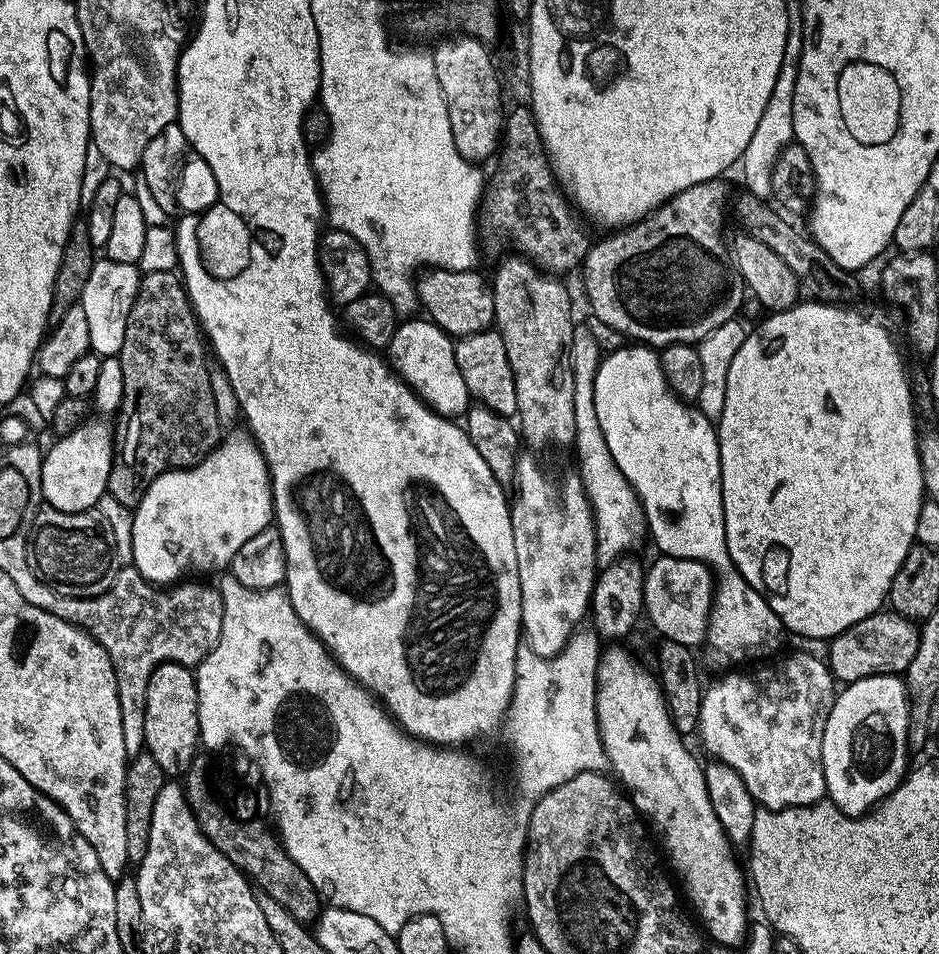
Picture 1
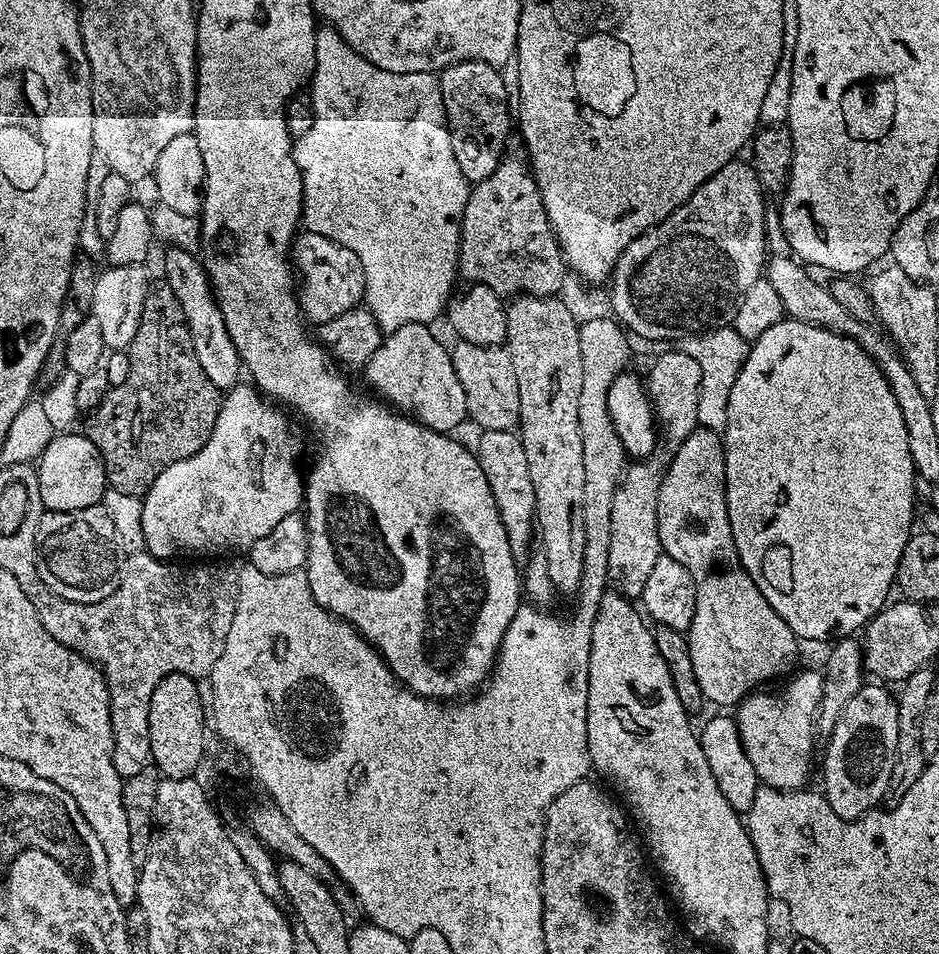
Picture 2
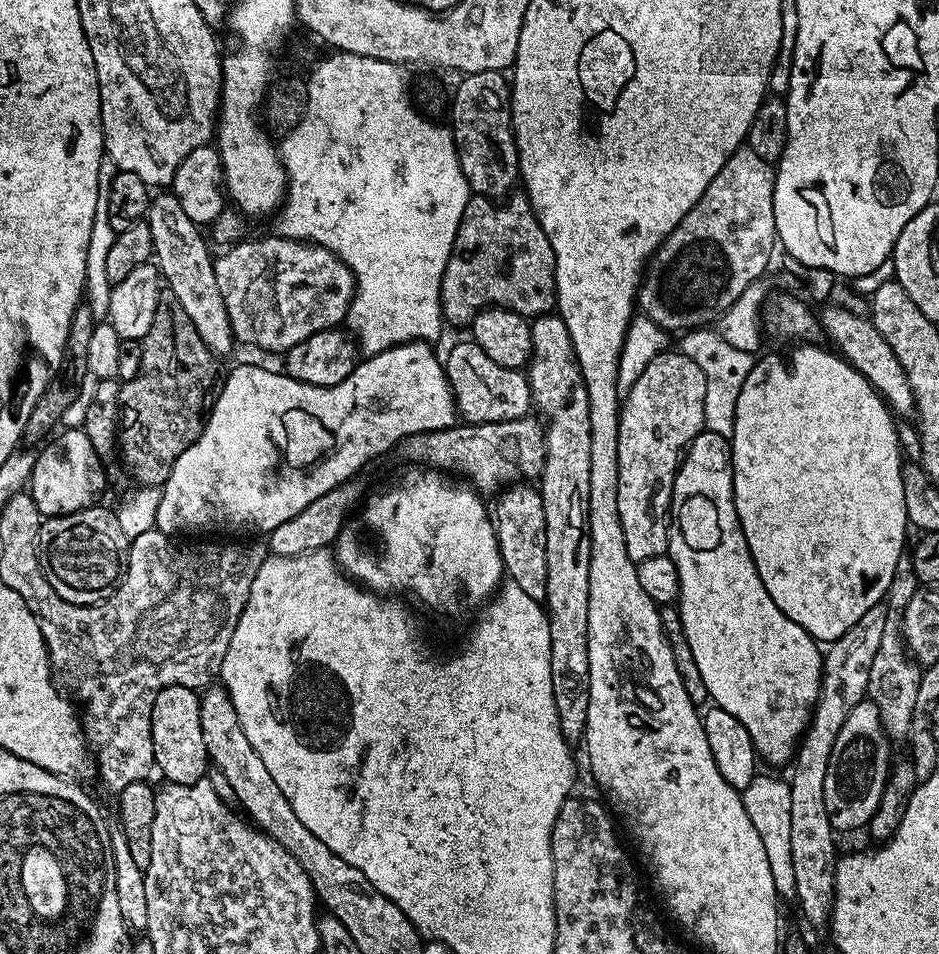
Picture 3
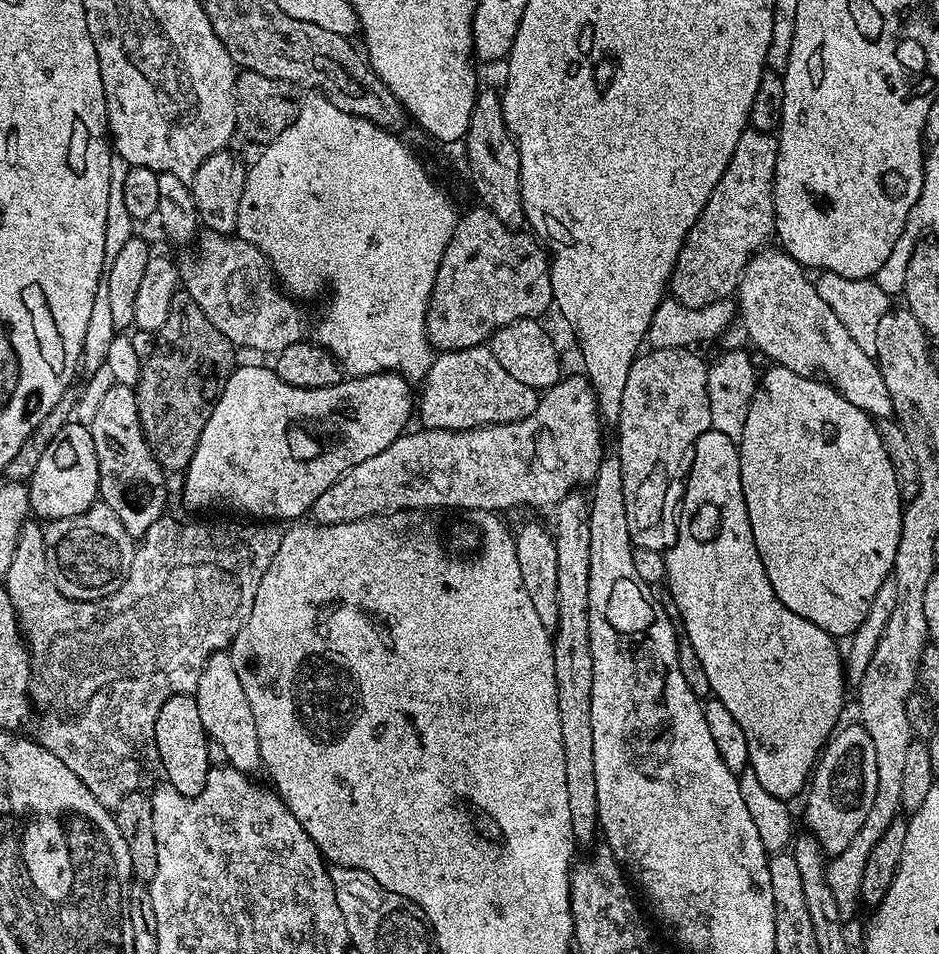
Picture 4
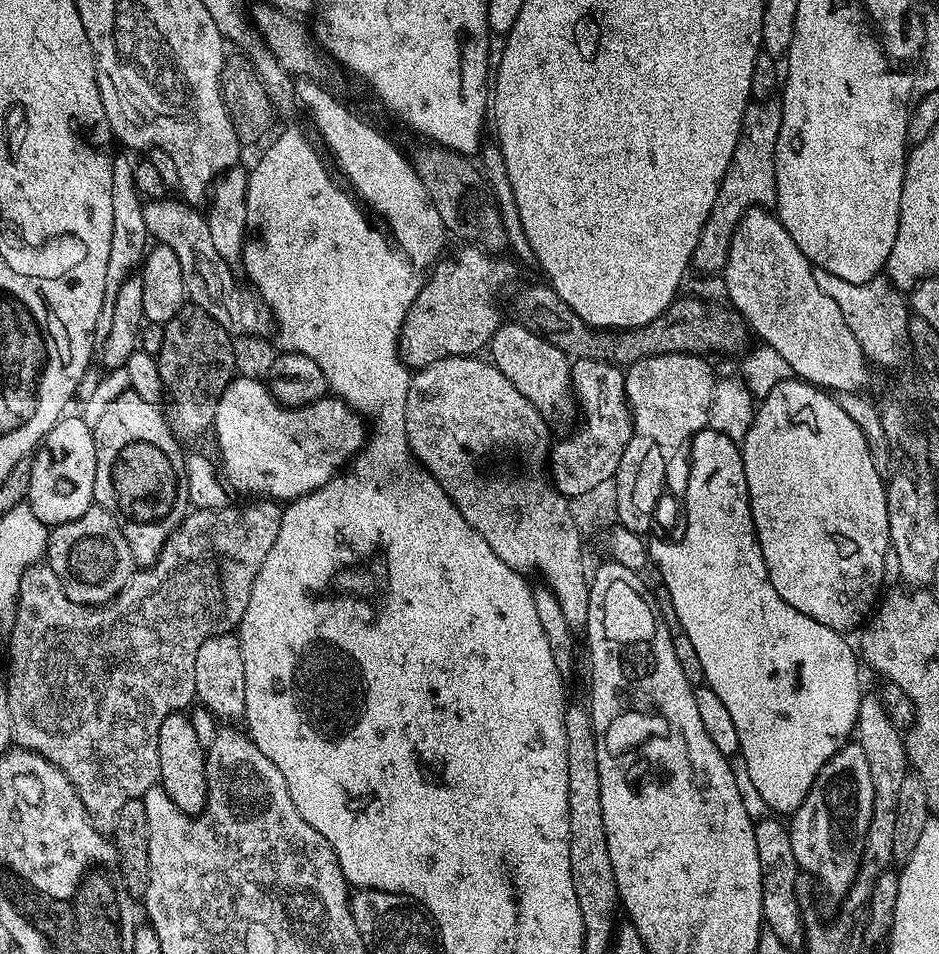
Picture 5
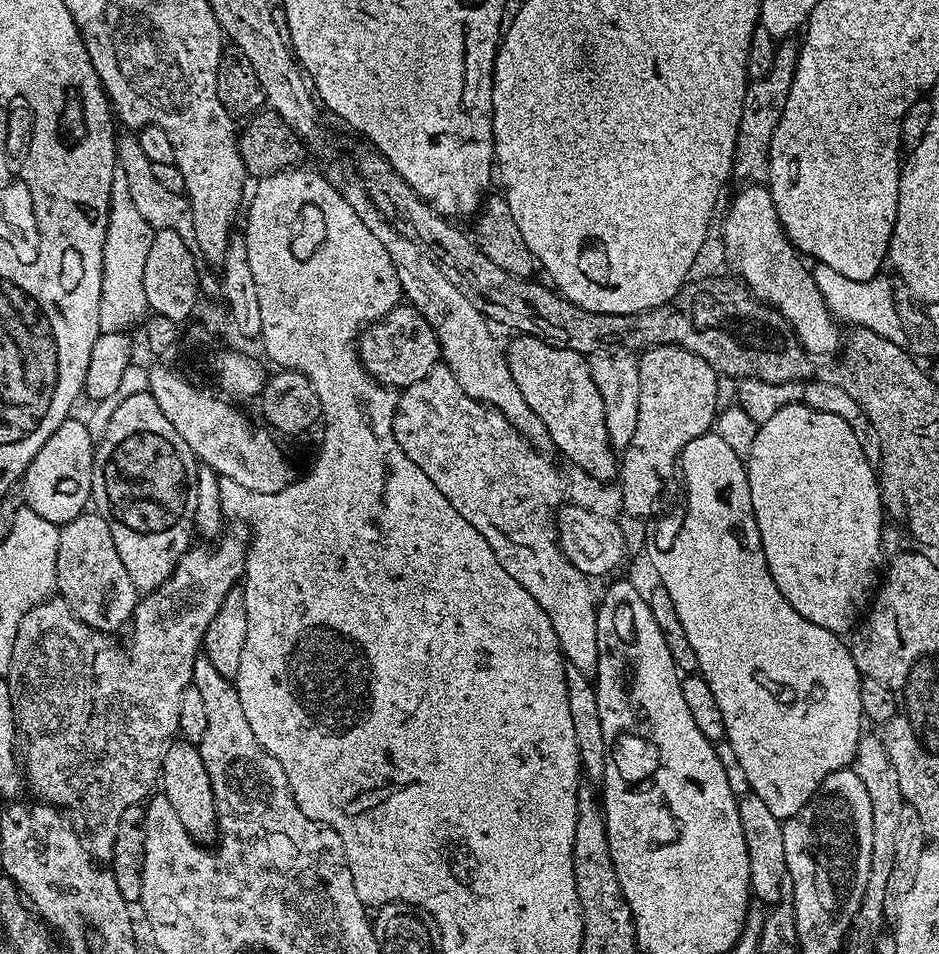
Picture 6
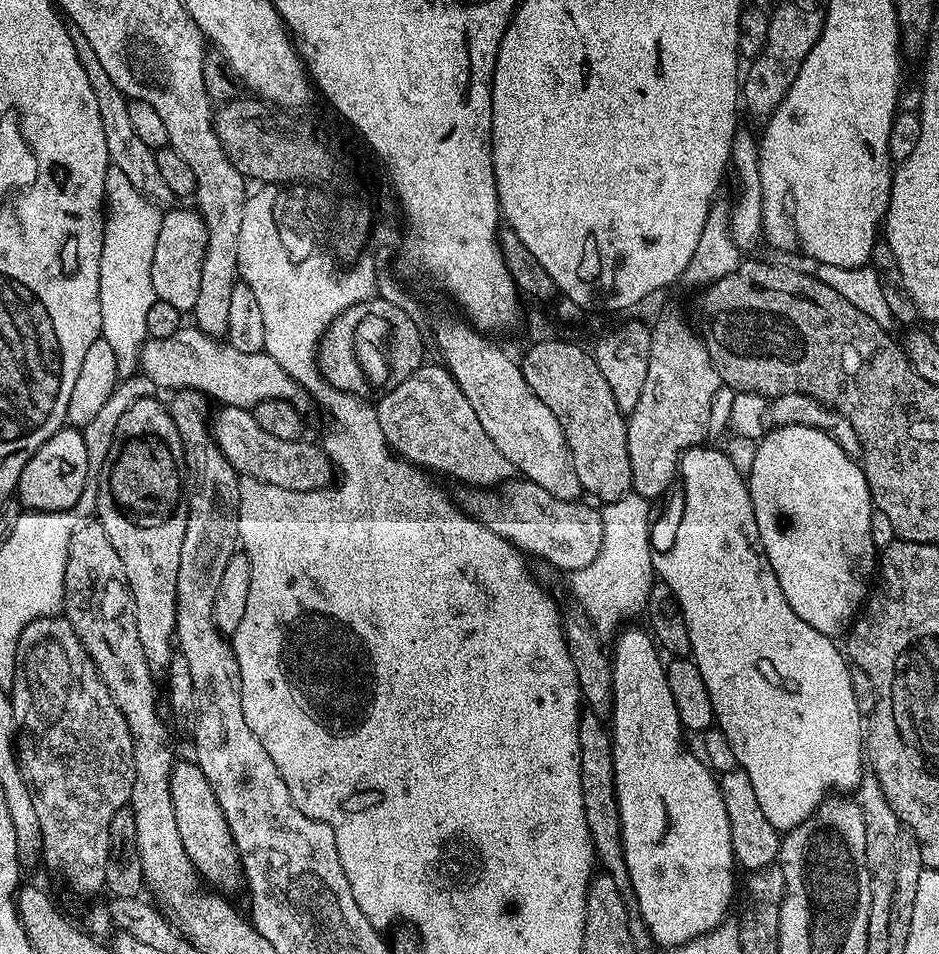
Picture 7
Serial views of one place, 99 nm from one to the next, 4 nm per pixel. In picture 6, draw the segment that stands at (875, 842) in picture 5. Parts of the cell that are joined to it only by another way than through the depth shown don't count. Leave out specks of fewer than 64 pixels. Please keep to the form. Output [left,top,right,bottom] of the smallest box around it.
[854,735,906,936]

